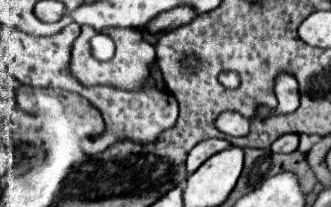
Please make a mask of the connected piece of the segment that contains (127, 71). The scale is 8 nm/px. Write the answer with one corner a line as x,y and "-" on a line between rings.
82,26
80,36
72,44
72,54
70,54
70,64
68,64
70,74
82,86
88,86
88,88
90,86
110,86
110,88
118,88
118,90
142,90
150,78
148,68
156,58
154,46
148,44
142,38
142,32
136,28
106,28
104,34
108,34
116,44
114,58
106,60
106,62
96,60
92,56
92,48
90,48
90,40
96,36
96,30
92,26

